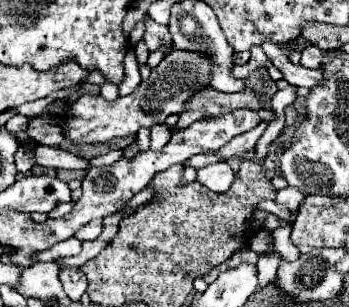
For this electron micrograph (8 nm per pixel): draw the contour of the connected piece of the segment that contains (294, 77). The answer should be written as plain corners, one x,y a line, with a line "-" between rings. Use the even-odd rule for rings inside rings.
267,41
263,45
265,55
273,61
273,65
283,73
283,79
295,87
317,87
323,79
323,71
321,69
305,69
303,65
295,65
289,61
289,57
283,53
283,49
279,45
273,45
271,41

